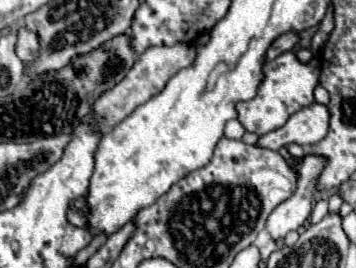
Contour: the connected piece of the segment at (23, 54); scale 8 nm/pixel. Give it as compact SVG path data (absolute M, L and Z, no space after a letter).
M20 26L18 32L18 56L20 60L34 60L38 56L38 36L26 30L26 26Z

